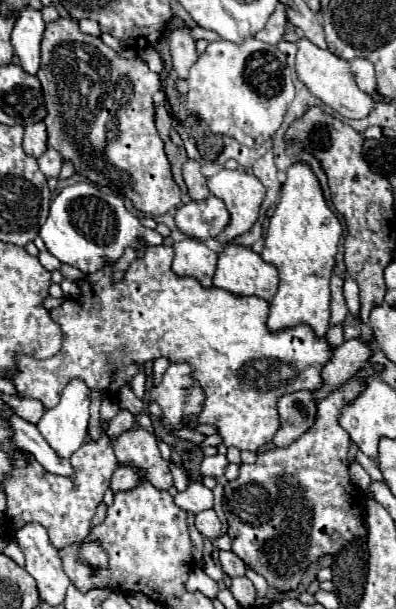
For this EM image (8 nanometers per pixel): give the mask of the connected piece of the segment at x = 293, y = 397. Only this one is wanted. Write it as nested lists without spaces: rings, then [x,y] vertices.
[[[301,390],[293,394],[285,394],[279,400],[279,416],[281,416],[281,430],[275,434],[273,444],[277,448],[285,448],[293,444],[309,426],[313,426],[317,416],[317,400],[311,390]]]

